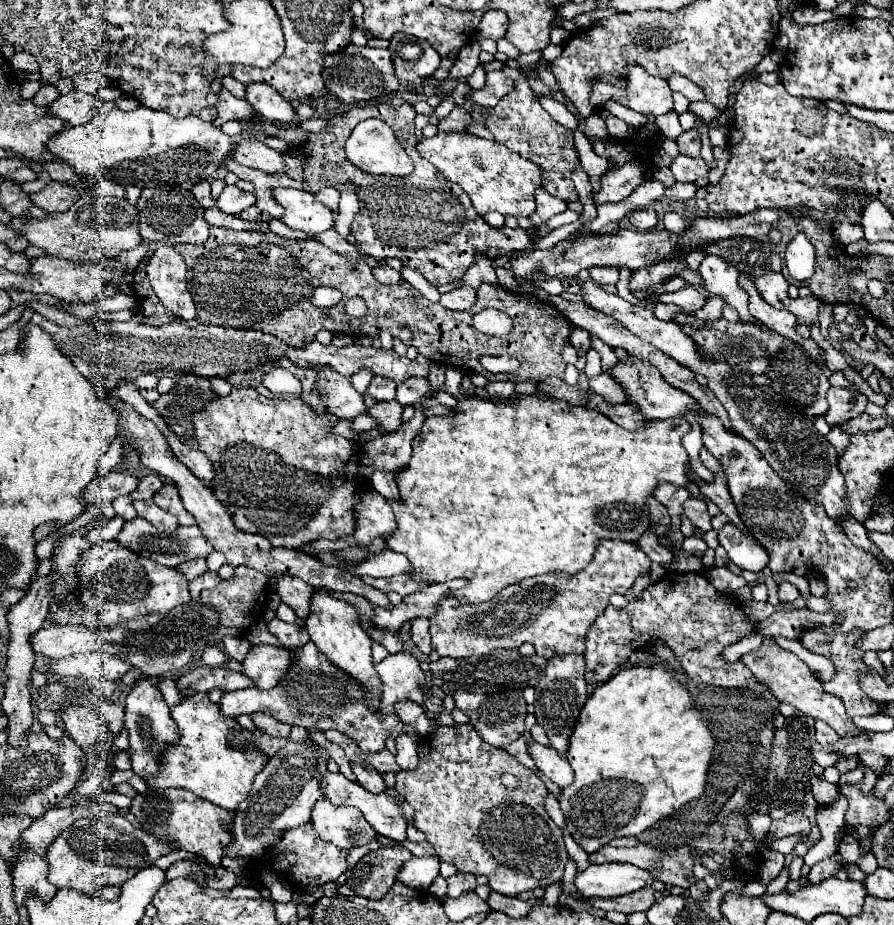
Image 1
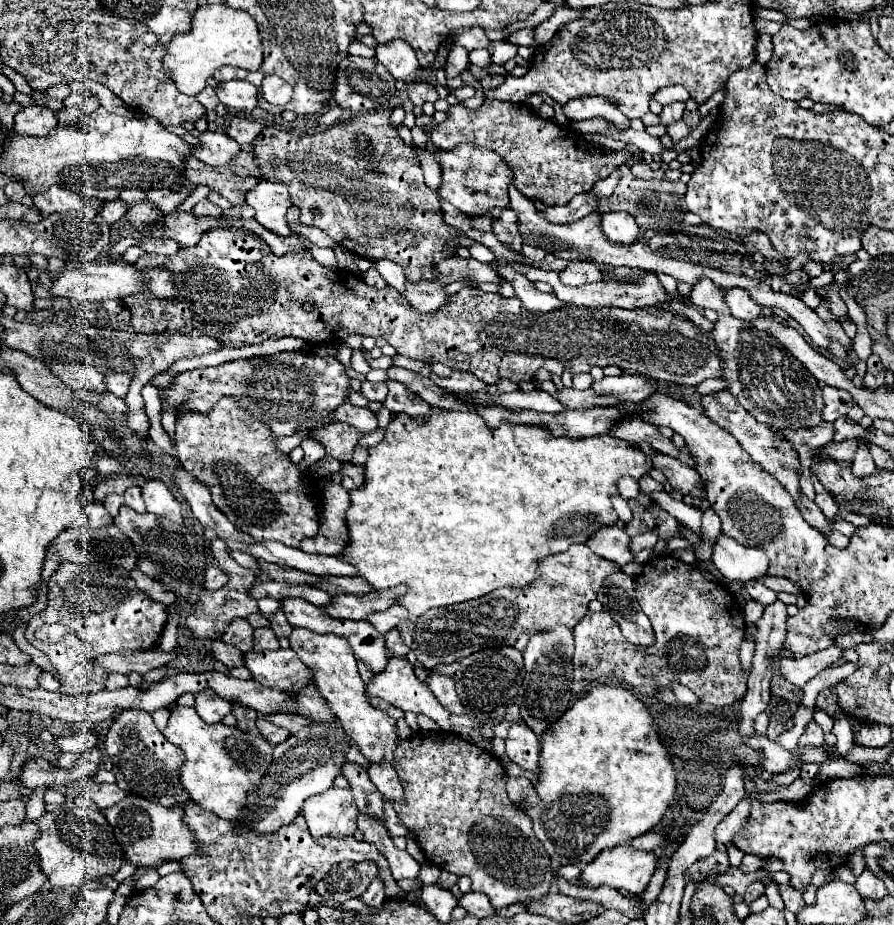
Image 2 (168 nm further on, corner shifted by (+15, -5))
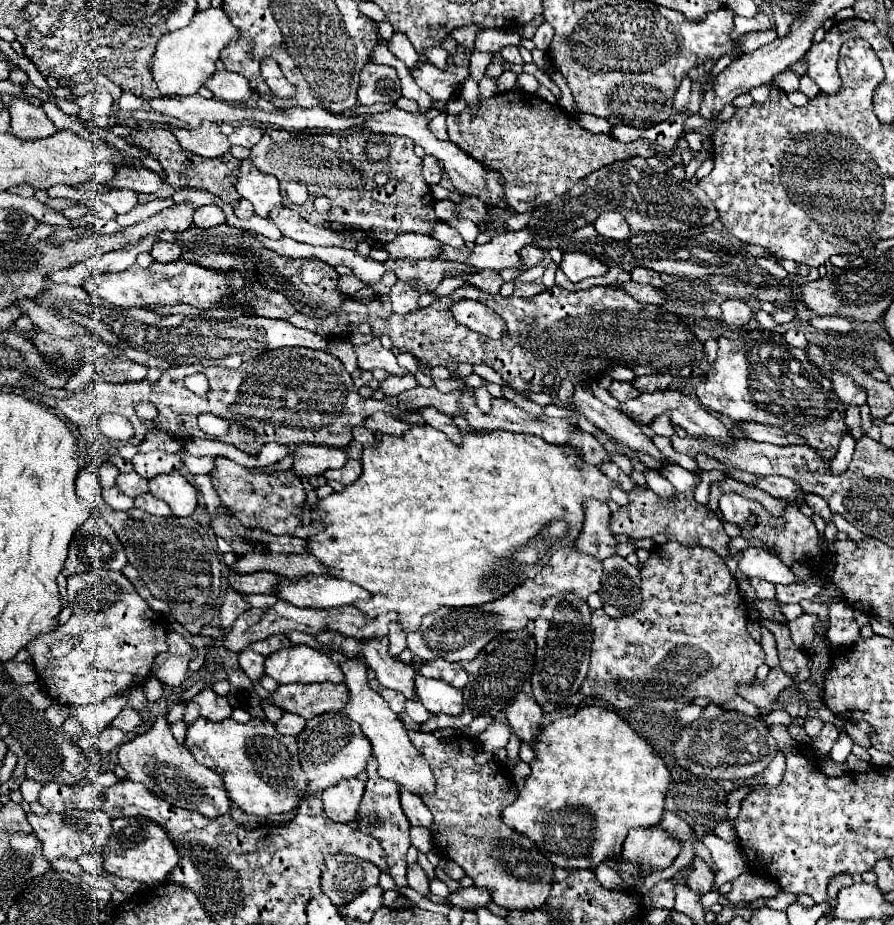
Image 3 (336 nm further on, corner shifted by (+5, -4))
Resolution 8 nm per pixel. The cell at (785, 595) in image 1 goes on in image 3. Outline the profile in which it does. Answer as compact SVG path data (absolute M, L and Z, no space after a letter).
M751 578L749 584L753 586L753 590L757 592L757 598L765 598L765 600L775 600L775 586L763 578Z

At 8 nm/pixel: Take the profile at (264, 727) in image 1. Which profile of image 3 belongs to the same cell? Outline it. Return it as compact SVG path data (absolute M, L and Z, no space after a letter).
M285 712L283 718L275 724L275 728L277 728L279 734L299 736L299 732L305 728L305 724L307 724L305 718L301 718L301 716L297 716L297 714L289 714L289 712Z

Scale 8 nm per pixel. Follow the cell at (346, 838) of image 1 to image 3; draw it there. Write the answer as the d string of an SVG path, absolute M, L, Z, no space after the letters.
M357 778L341 780L337 786L323 790L321 802L327 820L339 824L355 824L363 790L365 790L365 782Z

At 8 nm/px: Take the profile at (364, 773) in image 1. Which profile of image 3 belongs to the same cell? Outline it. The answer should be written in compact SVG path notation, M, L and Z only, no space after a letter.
M373 756L369 758L365 770L367 770L369 778L367 778L363 802L361 802L361 808L359 808L359 820L365 826L359 826L359 830L365 832L365 834L375 836L381 842L381 846L387 854L389 870L391 870L391 876L395 880L395 884L397 886L407 886L407 878L405 878L407 860L405 860L405 854L407 854L407 848L411 846L409 836L407 836L411 824L407 824L407 816L403 816L403 810L401 810L401 804L399 804L399 784L395 784L393 780L383 780L377 774L377 760Z

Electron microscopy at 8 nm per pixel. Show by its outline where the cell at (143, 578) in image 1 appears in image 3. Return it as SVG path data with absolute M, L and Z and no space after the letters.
M89 570L67 578L67 600L73 608L69 622L59 626L47 636L39 636L27 644L33 656L41 688L61 704L97 704L117 692L141 686L151 674L151 662L159 652L167 650L169 626L163 614L151 610L151 606L137 594L135 586L123 572Z

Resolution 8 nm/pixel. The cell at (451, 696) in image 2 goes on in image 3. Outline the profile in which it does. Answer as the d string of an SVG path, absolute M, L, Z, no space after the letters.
M431 660L419 668L419 674L423 674L425 678L445 680L447 684L451 684L453 688L459 688L459 690L463 690L463 686L467 684L467 672L461 668L459 662Z

